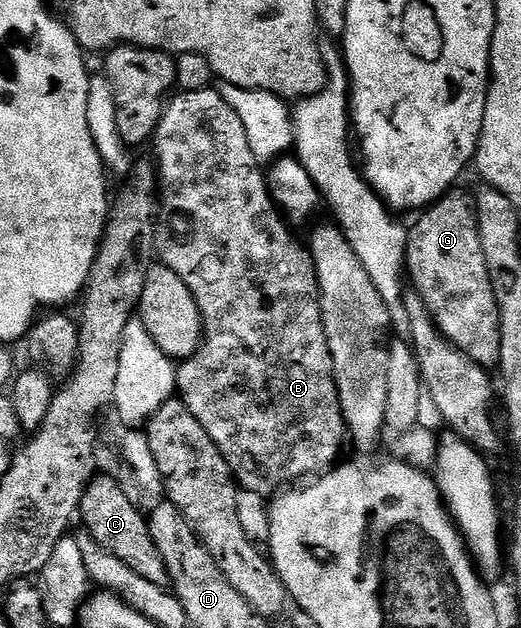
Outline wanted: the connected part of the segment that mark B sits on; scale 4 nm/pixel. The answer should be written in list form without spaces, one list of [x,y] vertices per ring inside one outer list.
[[[221,90],[182,91],[175,94],[165,104],[162,119],[158,122],[158,128],[154,130],[152,136],[153,143],[154,151],[158,154],[156,175],[160,180],[160,214],[156,219],[153,246],[158,247],[158,255],[162,258],[159,259],[161,266],[172,269],[172,273],[176,273],[176,277],[180,277],[180,281],[184,281],[184,285],[188,285],[188,289],[194,295],[198,312],[202,314],[202,343],[198,346],[196,354],[177,368],[177,394],[182,394],[179,395],[180,402],[189,409],[192,417],[196,417],[196,421],[200,421],[200,425],[206,430],[208,437],[212,437],[218,451],[226,459],[226,464],[230,466],[230,474],[234,476],[235,480],[243,488],[246,486],[248,490],[255,491],[258,495],[271,494],[270,496],[273,496],[275,493],[302,481],[297,481],[297,479],[302,479],[305,475],[314,477],[333,468],[340,459],[338,450],[342,447],[344,420],[342,408],[338,406],[338,387],[334,384],[334,366],[330,360],[330,350],[322,324],[322,310],[318,300],[318,278],[314,272],[314,261],[310,257],[309,250],[303,244],[301,247],[294,240],[293,233],[289,231],[291,228],[288,226],[287,220],[273,206],[270,206],[271,208],[234,207],[231,211],[218,211],[218,199],[269,200],[271,198],[267,172],[256,157],[256,153],[252,153],[252,145],[248,145],[248,133],[244,133],[244,125],[240,125],[240,117],[236,117],[232,105],[228,105],[228,101],[224,101]]]

